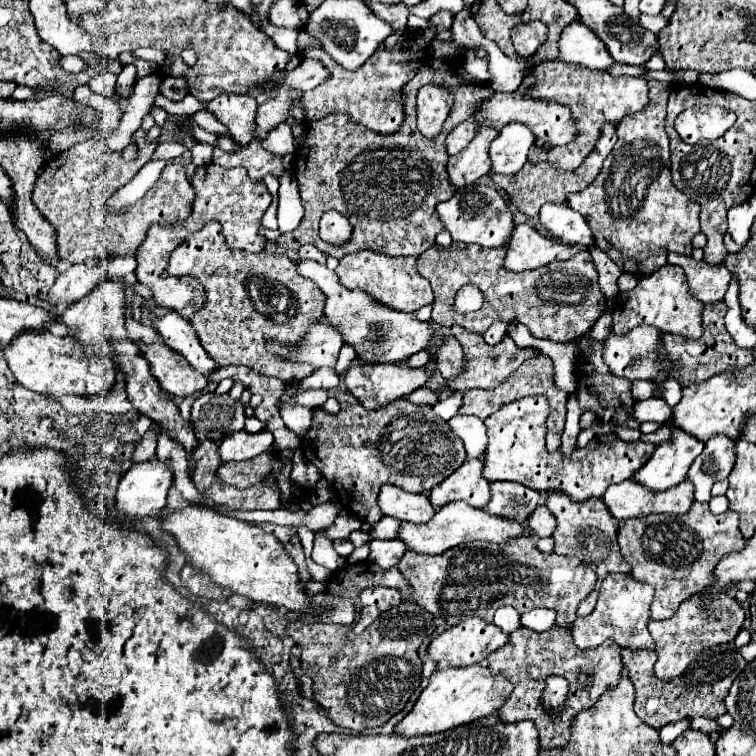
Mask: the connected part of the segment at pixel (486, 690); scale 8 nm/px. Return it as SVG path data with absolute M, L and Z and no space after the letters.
M473 664L465 668L443 668L435 670L429 678L427 688L417 698L411 712L395 726L395 734L403 738L423 736L423 734L437 734L451 730L455 726L463 726L475 722L479 718L487 718L497 712L503 702L511 694L511 684L505 676L495 676L489 672L487 664Z

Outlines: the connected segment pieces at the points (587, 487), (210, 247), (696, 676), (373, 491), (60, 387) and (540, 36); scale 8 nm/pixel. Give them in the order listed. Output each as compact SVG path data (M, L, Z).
M527 396L501 406L495 414L485 420L489 438L487 450L483 454L485 480L511 480L539 492L561 490L571 500L583 502L591 496L601 498L607 486L629 480L633 472L641 468L655 450L655 444L649 442L625 442L615 434L601 434L595 436L585 448L575 448L569 458L565 458L559 450L547 452L545 436L549 412L549 402L545 396Z
M211 222L175 248L163 276L188 274L205 286L207 298L205 310L189 322L195 328L201 346L217 366L241 364L279 380L305 378L313 372L313 366L309 364L289 366L265 350L267 340L277 340L283 346L297 344L305 336L307 326L323 316L325 294L313 280L297 274L297 264L293 260L265 250L257 254L237 254L233 260L225 246L221 226Z
M733 644L713 646L703 650L679 678L663 682L651 676L649 670L641 672L641 662L655 662L655 656L651 658L649 650L621 648L621 658L623 658L623 666L629 672L629 678L635 684L635 714L655 730L683 718L697 718L697 716L717 718L725 714L727 710L723 700L729 692L729 686L743 672L747 664Z
M337 392L337 400L339 400L339 404L341 404L341 410L339 410L337 414L329 414L329 412L325 412L323 408L313 408L313 424L311 424L311 428L305 432L305 436L301 438L301 448L303 448L305 458L307 458L311 464L315 464L315 466L319 468L319 472L321 472L325 478L329 478L329 482L333 482L333 488L335 488L335 484L337 484L337 492L339 492L339 500L341 500L343 508L349 510L349 512L353 512L353 514L357 514L357 518L363 520L363 522L373 524L373 522L377 522L377 520L383 516L381 510L379 510L379 506L377 506L377 494L379 494L379 488L381 488L383 484L395 484L395 486L399 486L399 488L403 488L403 490L407 490L407 492L429 492L433 486L437 486L439 482L443 482L453 470L457 470L457 468L463 464L463 460L465 460L465 448L463 448L461 438L457 438L457 436L449 430L449 426L447 426L445 420L441 420L439 416L433 414L431 406L417 406L417 404L411 404L411 402L405 400L405 398L399 398L397 402L391 402L391 404L387 404L387 406L379 408L379 410L365 410L349 392Z
M23 330L9 346L3 348L3 356L19 384L37 394L77 394L77 396L103 396L113 388L115 364L107 356L85 356L83 348L73 338L59 338L51 332Z
M527 22L519 24L511 32L511 40L515 46L515 52L521 56L531 56L535 50L545 42L545 24L543 22Z

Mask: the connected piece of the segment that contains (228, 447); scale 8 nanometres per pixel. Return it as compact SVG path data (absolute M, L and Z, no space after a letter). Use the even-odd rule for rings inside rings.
M245 430L227 434L219 440L219 458L229 460L249 460L257 454L269 450L274 442L273 435L268 430L252 434Z

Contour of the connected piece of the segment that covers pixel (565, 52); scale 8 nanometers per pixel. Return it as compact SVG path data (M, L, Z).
M581 21L573 22L563 30L559 40L559 60L601 72L609 72L609 68L615 66L605 44Z

